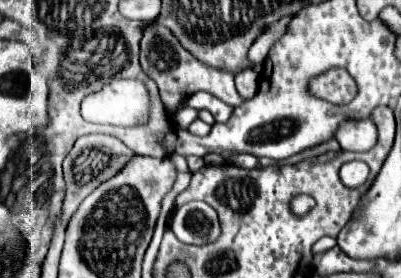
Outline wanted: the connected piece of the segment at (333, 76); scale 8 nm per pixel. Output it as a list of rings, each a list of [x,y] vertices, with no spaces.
[[[332,68],[320,76],[310,78],[310,94],[333,104],[351,102],[357,91],[354,79],[344,68]]]

